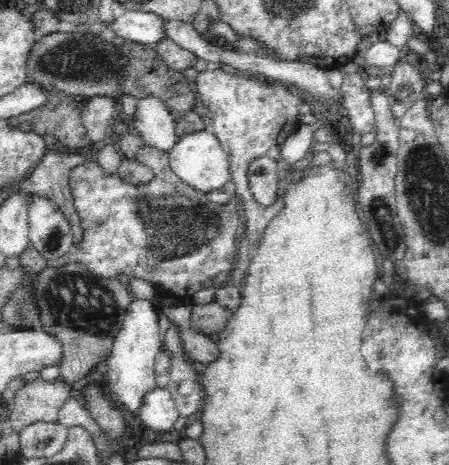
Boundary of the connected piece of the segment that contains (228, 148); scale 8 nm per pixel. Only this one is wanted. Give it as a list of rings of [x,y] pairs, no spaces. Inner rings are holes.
[[[221,69],[199,72],[195,78],[197,95],[201,102],[209,109],[211,118],[210,130],[219,138],[223,149],[230,160],[230,180],[235,183],[236,195],[239,196],[243,217],[243,226],[251,247],[256,249],[258,241],[262,239],[267,224],[283,209],[283,195],[271,207],[259,205],[250,192],[250,165],[259,157],[269,157],[275,161],[280,159],[283,142],[299,127],[297,121],[297,107],[299,103],[313,99],[310,93],[301,91],[294,85],[284,83],[267,83],[267,78],[261,74],[235,73],[229,75]]]

